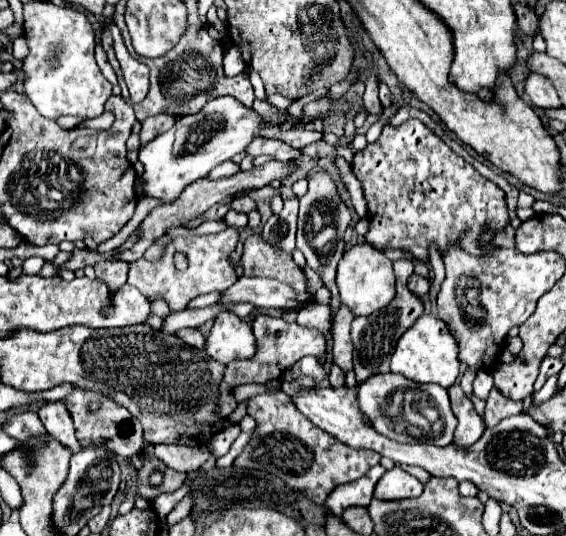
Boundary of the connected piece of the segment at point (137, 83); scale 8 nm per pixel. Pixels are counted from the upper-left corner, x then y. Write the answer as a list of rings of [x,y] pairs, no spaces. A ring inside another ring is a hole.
[[[107,25],[106,28],[114,38],[114,50],[116,50],[116,58],[120,62],[124,80],[126,80],[128,90],[130,90],[130,102],[142,102],[148,94],[148,68],[146,68],[146,64],[134,60],[128,54],[128,50],[124,46],[124,40],[120,36],[120,31],[115,26]],[[113,33],[116,33],[116,36]]]

